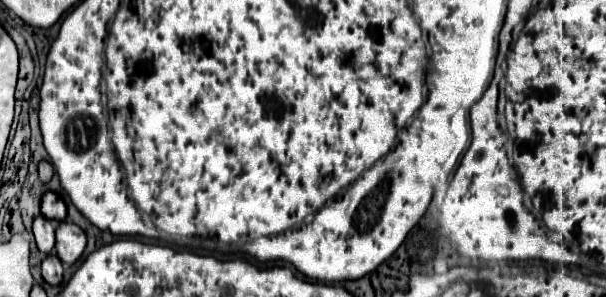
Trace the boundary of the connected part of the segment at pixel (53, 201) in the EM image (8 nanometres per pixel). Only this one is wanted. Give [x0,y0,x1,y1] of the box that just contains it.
[41,191,67,221]

